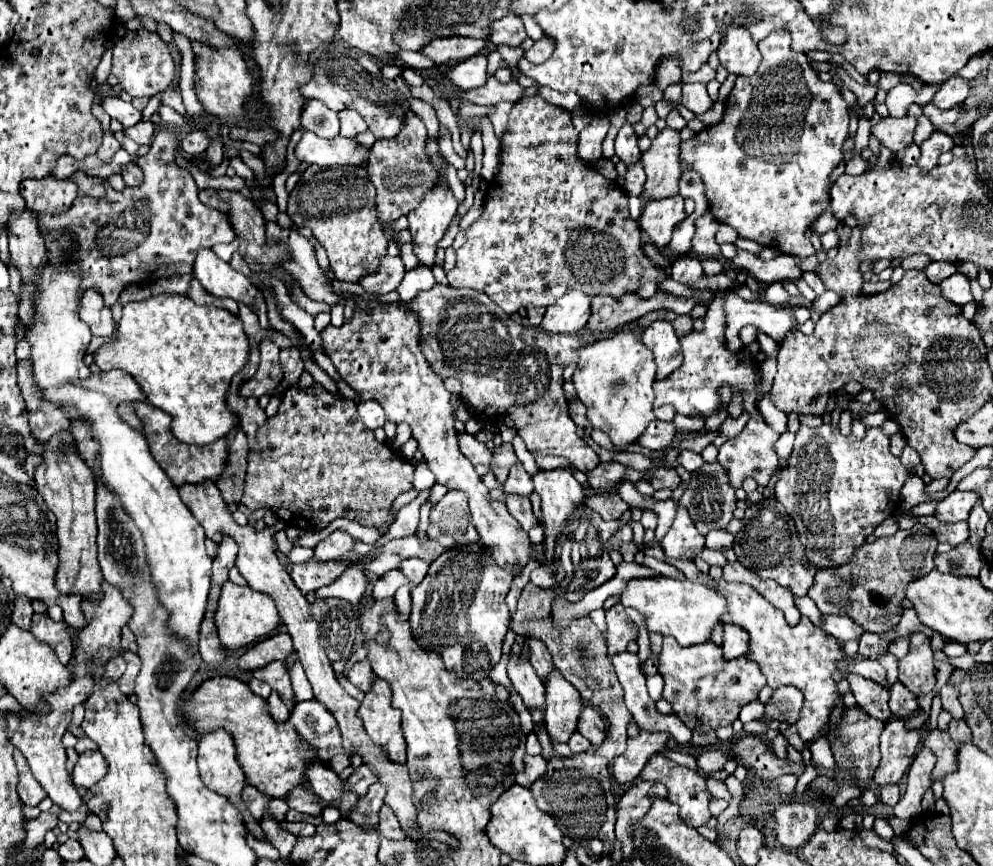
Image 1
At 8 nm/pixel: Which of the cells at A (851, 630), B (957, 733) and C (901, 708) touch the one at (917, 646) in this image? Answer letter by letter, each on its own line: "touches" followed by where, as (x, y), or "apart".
A: apart
B: apart
C: touches (907, 687)

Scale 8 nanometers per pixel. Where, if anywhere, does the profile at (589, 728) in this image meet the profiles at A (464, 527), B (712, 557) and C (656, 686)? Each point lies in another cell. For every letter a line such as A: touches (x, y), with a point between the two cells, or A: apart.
A: apart
B: apart
C: apart

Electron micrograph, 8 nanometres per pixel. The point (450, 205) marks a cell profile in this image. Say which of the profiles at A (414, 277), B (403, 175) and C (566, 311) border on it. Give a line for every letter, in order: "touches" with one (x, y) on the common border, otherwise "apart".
A: touches (425, 264)
B: touches (436, 176)
C: apart

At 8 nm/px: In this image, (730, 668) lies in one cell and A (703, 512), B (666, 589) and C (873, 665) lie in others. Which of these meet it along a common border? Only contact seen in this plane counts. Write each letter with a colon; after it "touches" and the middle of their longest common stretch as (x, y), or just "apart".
A: apart
B: touches (682, 644)
C: apart

